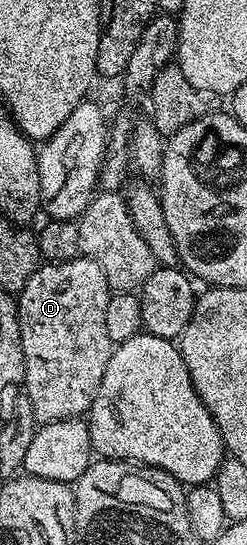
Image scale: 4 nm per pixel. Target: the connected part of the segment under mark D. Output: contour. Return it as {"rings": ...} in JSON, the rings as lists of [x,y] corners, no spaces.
{"rings":[[[84,256],[73,257],[70,261],[51,261],[39,264],[37,271],[24,283],[22,292],[17,294],[18,322],[24,355],[24,396],[32,403],[32,415],[38,425],[56,423],[73,417],[89,414],[108,367],[108,359],[114,352],[114,342],[108,339],[104,324],[108,299],[112,290],[100,263]]]}

